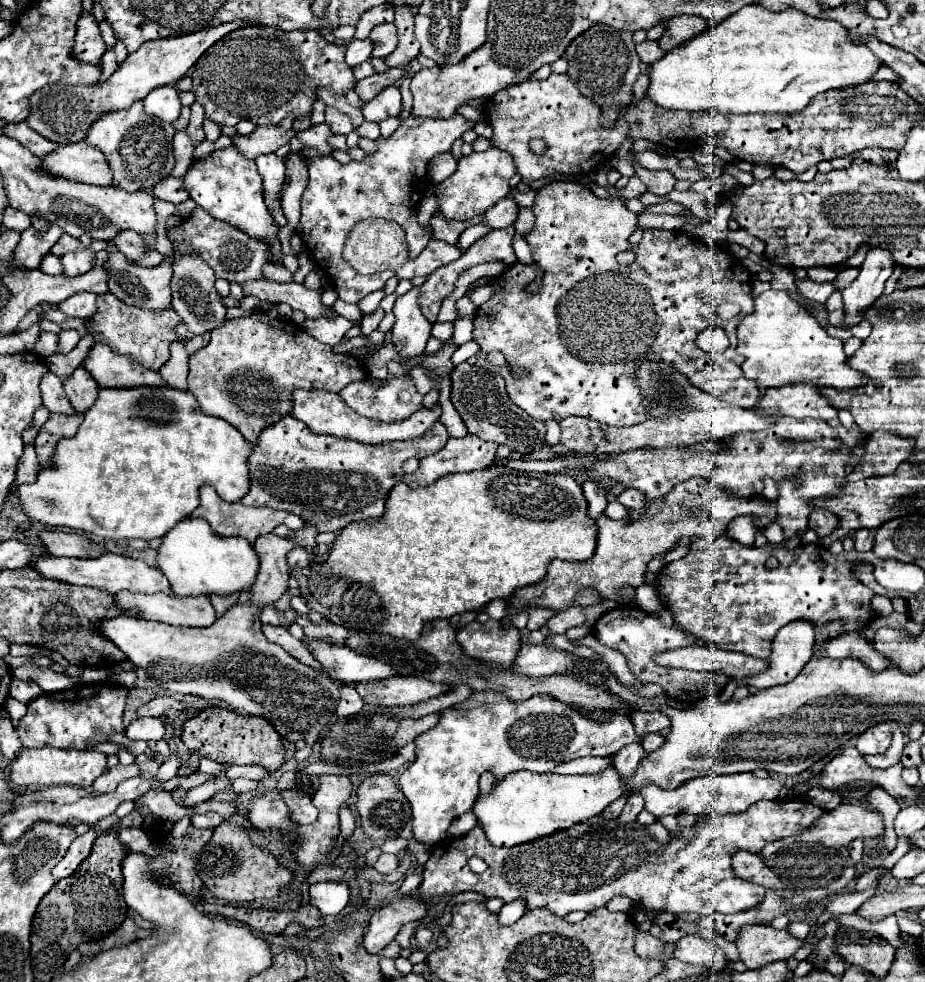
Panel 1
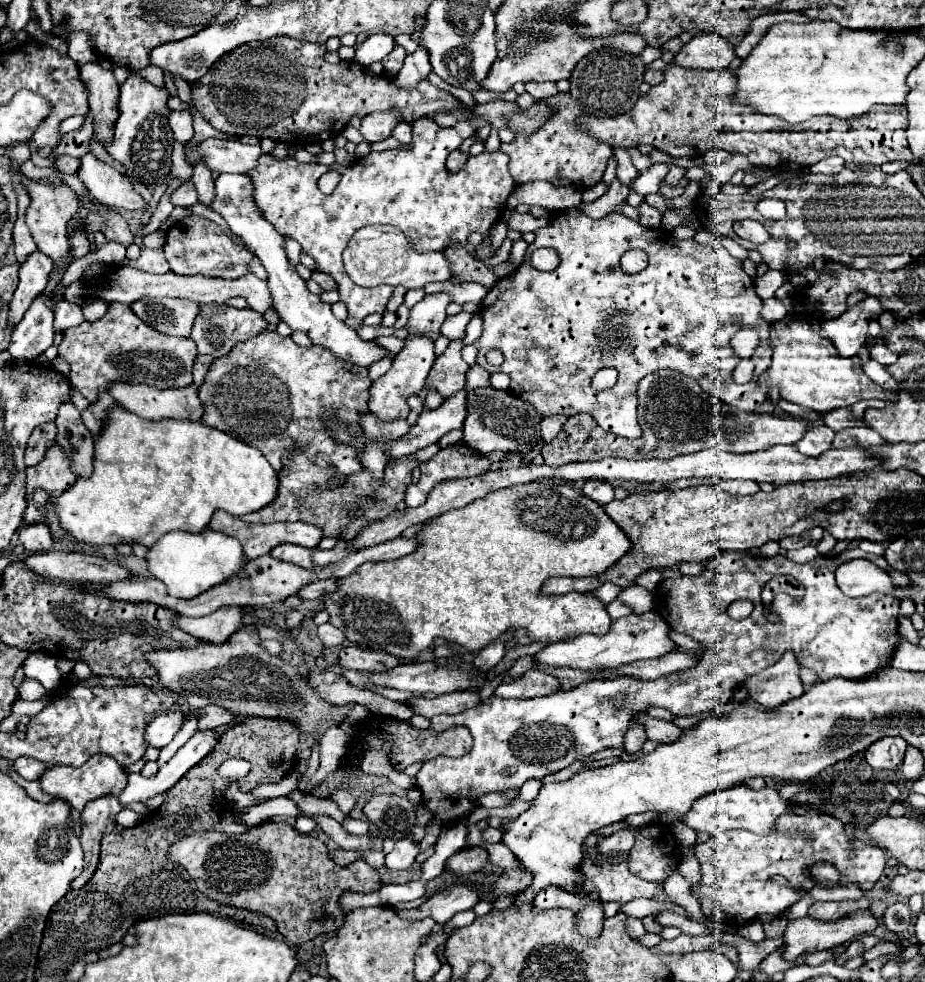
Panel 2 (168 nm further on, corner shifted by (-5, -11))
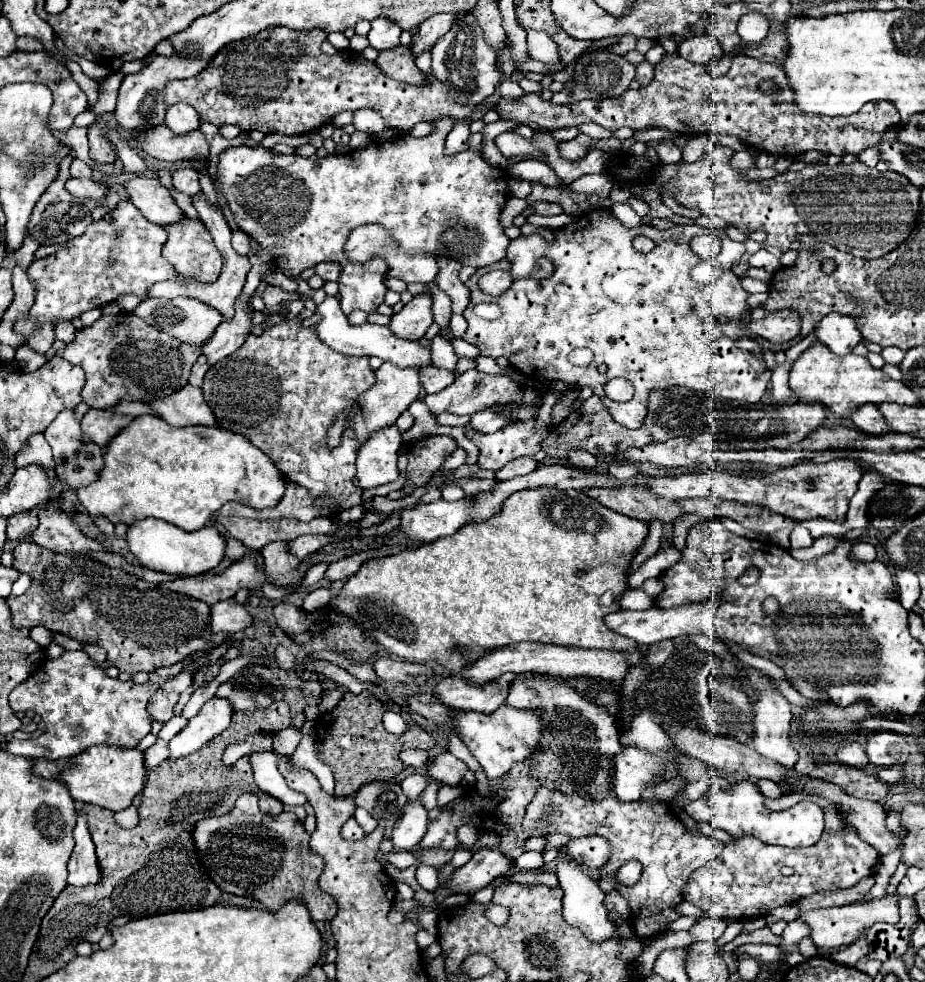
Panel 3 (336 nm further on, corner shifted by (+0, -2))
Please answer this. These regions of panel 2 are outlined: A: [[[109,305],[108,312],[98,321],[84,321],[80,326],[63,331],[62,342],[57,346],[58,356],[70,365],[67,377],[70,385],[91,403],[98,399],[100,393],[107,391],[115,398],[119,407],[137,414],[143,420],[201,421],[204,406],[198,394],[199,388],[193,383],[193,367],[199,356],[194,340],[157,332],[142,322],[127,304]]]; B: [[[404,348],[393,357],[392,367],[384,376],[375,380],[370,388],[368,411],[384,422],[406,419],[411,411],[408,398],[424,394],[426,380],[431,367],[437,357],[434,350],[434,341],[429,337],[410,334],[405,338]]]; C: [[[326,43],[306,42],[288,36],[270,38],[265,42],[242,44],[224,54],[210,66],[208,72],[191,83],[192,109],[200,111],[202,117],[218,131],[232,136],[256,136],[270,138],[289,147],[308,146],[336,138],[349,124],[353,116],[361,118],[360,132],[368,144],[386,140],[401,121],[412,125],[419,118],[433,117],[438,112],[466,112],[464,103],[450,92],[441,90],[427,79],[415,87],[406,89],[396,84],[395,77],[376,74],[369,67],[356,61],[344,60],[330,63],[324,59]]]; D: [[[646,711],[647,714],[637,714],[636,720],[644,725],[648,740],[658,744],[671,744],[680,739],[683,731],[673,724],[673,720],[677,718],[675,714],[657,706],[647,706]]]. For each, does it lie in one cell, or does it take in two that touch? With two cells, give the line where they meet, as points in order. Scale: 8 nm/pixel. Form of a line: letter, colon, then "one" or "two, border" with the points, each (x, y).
A: two, border (192, 384), (184, 387), (158, 389), (143, 383), (117, 381), (106, 390)
B: one
C: two, border (361, 119), (374, 110), (392, 110), (401, 120)
D: two, border (646, 714), (657, 719), (672, 721)

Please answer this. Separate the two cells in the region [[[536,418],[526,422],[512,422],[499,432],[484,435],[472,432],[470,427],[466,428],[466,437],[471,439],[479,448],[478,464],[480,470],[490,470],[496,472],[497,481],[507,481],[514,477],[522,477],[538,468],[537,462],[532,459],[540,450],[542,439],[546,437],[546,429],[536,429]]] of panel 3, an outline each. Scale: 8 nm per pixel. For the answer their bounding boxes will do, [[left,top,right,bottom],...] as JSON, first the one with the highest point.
[[466,418,546,471],[496,457,538,481]]

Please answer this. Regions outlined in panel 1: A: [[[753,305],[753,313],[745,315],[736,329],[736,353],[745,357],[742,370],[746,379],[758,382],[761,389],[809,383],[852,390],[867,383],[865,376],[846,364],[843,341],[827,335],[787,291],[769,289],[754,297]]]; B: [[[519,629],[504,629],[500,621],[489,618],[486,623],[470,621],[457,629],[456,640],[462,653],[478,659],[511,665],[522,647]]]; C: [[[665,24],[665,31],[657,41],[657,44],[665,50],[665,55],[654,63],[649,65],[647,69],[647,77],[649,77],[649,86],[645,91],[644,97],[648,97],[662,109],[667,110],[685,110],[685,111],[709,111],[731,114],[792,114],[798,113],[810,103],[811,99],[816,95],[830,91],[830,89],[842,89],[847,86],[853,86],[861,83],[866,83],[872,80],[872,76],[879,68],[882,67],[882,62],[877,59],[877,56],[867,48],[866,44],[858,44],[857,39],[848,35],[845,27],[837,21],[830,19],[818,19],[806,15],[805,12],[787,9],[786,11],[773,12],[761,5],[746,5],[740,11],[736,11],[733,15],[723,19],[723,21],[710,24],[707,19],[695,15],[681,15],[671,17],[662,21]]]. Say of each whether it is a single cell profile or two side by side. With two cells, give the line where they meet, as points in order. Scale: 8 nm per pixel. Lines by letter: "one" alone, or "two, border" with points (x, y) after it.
A: one
B: one
C: two, border (710, 26), (672, 49), (665, 51)

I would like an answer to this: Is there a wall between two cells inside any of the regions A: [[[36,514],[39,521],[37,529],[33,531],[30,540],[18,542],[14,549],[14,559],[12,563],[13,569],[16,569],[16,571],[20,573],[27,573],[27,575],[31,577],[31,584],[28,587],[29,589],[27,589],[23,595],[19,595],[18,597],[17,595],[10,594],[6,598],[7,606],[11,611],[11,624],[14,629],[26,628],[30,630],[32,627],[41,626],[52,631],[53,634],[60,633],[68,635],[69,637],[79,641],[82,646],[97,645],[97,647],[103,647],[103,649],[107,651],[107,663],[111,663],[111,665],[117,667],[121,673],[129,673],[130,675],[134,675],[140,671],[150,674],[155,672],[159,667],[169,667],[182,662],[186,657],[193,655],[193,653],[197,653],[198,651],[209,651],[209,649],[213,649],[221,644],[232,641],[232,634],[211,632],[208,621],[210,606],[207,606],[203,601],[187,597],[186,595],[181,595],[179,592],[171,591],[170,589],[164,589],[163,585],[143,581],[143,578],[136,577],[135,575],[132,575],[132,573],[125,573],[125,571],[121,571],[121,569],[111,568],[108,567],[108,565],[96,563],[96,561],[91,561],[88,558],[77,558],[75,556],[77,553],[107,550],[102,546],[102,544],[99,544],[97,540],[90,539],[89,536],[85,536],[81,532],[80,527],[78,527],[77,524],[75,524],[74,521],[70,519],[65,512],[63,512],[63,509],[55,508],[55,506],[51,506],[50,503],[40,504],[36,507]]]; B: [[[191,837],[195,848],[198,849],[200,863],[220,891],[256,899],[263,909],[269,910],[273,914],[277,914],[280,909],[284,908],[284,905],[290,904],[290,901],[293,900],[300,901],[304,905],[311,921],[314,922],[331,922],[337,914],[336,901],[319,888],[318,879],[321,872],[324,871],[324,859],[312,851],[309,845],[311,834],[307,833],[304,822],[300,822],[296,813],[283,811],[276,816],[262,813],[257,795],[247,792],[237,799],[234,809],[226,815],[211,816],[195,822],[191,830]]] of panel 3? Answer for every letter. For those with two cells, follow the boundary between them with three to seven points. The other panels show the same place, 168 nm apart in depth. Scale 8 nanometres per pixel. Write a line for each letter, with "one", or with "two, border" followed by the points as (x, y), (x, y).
A: two, border (30, 540), (55, 552), (70, 551), (74, 555)
B: one

